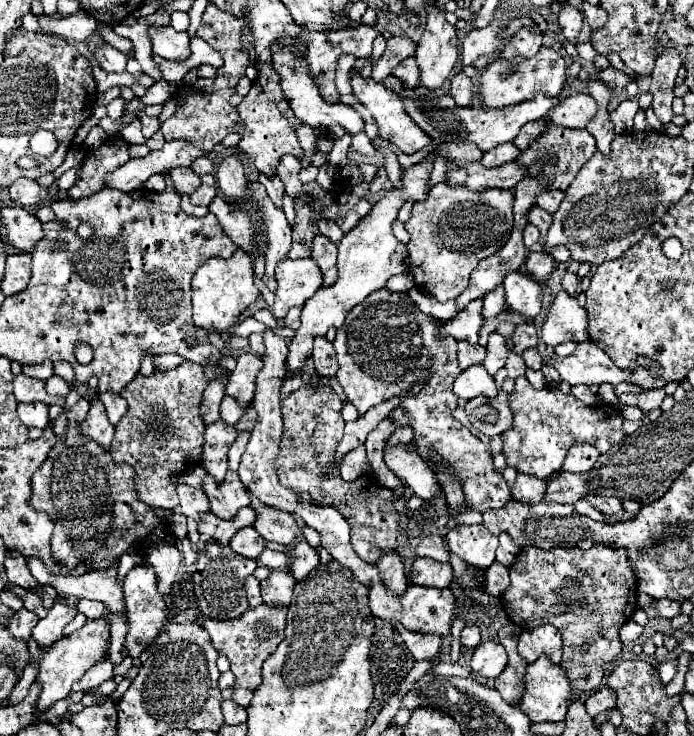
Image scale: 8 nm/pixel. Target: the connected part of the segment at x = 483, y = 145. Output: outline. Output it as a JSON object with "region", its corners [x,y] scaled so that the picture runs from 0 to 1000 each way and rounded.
{"region":[[[592,121],[592,124],[586,124],[586,132],[578,132],[578,135],[586,148],[586,156],[592,156],[592,162],[621,189],[641,186],[644,192],[679,192],[693,205],[707,205],[710,200],[716,200],[722,194],[739,192],[756,167],[785,159],[791,154],[791,148],[797,148],[805,140],[805,132],[794,132],[788,126],[774,126],[768,135],[751,137],[745,143],[702,151],[693,145],[659,145],[647,129],[638,129],[633,124],[618,124],[618,121]]]}

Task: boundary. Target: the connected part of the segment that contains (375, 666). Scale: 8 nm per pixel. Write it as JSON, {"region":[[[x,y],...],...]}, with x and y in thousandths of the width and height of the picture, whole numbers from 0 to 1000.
{"region":[[[535,838],[535,844],[543,846],[543,860],[537,863],[535,879],[535,917],[540,931],[540,952],[535,966],[549,966],[561,952],[558,947],[572,942],[598,895],[563,846],[543,838]]]}

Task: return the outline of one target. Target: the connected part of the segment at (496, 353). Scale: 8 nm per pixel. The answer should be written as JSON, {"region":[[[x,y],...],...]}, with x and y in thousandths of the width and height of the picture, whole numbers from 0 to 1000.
{"region":[[[710,452],[705,458],[705,469],[702,469],[702,485],[696,490],[699,501],[713,510],[722,499],[728,499],[728,490],[731,490],[731,466],[728,466],[728,458],[719,455],[719,452]]]}

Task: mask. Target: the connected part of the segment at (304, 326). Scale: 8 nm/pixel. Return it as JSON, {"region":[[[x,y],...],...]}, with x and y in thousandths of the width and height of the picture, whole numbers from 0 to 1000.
{"region":[[[615,213],[607,221],[598,221],[586,230],[581,230],[578,238],[578,251],[566,254],[552,265],[549,273],[543,273],[535,287],[503,314],[494,319],[488,336],[488,349],[486,349],[486,382],[477,390],[463,390],[448,409],[437,414],[434,423],[434,444],[428,447],[419,471],[416,471],[416,485],[414,485],[414,504],[434,504],[439,490],[448,485],[451,474],[451,461],[454,455],[468,458],[468,452],[477,444],[488,444],[497,436],[497,428],[517,414],[529,401],[535,401],[543,393],[552,393],[561,382],[561,376],[575,374],[589,365],[589,341],[586,336],[566,319],[563,306],[572,298],[575,284],[586,273],[612,273],[618,265],[618,240],[624,230],[624,216]]]}

